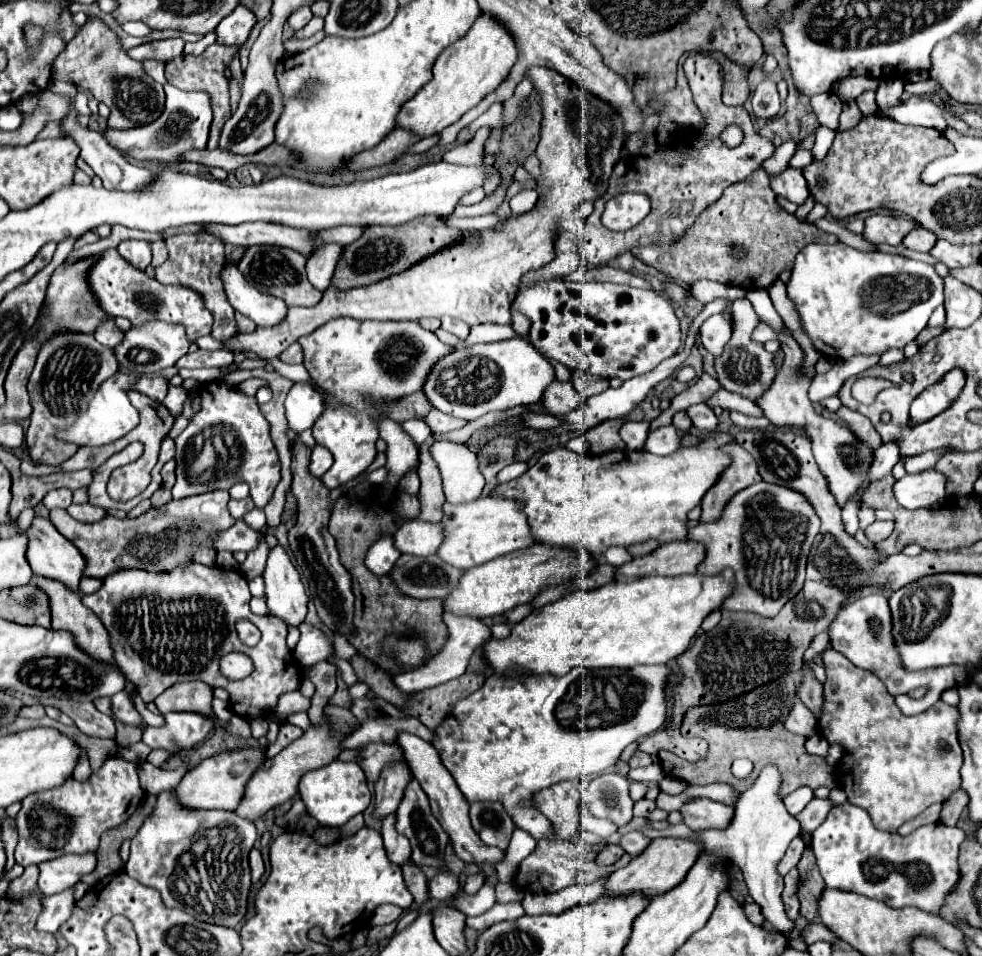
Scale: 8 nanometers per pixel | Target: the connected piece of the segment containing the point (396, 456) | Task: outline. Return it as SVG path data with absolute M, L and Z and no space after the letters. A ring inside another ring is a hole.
M389 417L375 419L379 437L387 443L387 469L389 469L389 483L397 485L399 479L417 465L419 451L413 439Z

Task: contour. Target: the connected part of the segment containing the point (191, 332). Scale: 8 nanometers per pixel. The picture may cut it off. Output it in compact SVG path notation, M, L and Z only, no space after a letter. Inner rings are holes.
M109 249L89 267L87 271L87 285L93 297L97 299L99 307L111 315L111 317L127 317L133 325L145 323L149 319L161 319L169 323L181 323L187 329L187 337L193 341L201 335L211 333L213 317L205 309L201 295L195 291L189 291L185 287L173 287L173 285L161 285L157 279L147 277L143 271L133 269L131 263L125 263L117 249Z

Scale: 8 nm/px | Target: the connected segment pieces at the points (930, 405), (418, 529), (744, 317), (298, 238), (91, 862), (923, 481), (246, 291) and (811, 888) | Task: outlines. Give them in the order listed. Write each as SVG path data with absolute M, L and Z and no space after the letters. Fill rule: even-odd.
M959 367L951 369L941 381L929 385L911 403L911 423L923 423L933 419L933 415L949 409L955 403L955 391L961 391L965 383L965 371Z
M407 521L393 535L395 549L409 555L431 555L437 551L441 541L441 525L423 521Z
M735 299L733 301L733 337L729 339L721 359L715 359L715 369L719 375L721 387L725 387L733 393L739 393L751 401L759 399L771 387L771 383L777 375L773 355L767 353L761 343L751 341L751 331L757 323L759 323L759 319L757 319L751 303L747 299Z
M205 223L203 229L223 243L231 245L281 245L295 249L299 253L311 255L321 243L313 243L309 231L299 231L295 227L285 227L279 223L241 223L241 225L223 225L223 223Z
M65 855L39 865L39 891L49 897L75 885L83 875L95 869L95 855Z
M935 469L905 475L895 483L893 495L907 509L931 507L945 497L945 477Z
M237 263L223 265L221 283L225 289L227 301L231 301L233 309L251 317L257 327L272 327L285 317L285 311L287 311L285 301L277 297L261 295L255 287L247 285L245 277L237 269Z
M809 847L803 851L803 857L797 863L797 869L799 869L799 877L801 877L801 883L799 883L801 915L809 923L817 923L819 921L819 897L825 891L825 881L819 873L815 855Z

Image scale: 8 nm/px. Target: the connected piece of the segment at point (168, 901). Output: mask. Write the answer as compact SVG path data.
M163 791L159 793L153 815L145 819L139 833L131 839L131 855L125 863L125 873L139 883L157 889L167 907L181 909L193 919L205 923L235 927L247 913L247 899L251 891L249 851L253 849L255 839L255 825L237 817L233 811L183 811L171 791Z

